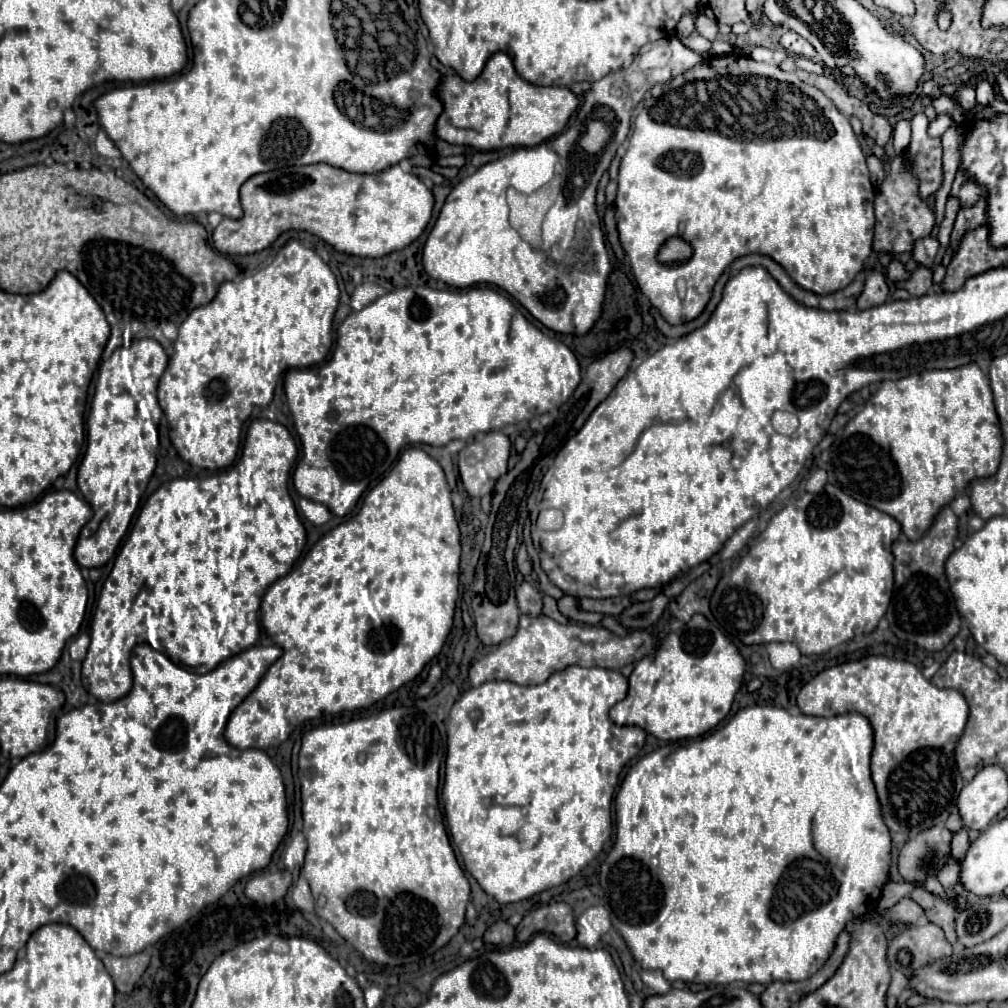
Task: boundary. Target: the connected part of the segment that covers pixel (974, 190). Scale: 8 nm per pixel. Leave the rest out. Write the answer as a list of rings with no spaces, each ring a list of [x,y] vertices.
[[[957,173],[955,183],[953,183],[953,189],[951,189],[951,197],[957,197],[959,203],[961,203],[961,207],[975,205],[979,201],[981,193],[983,193],[981,187],[977,187],[971,181],[967,181],[967,177],[963,173]]]

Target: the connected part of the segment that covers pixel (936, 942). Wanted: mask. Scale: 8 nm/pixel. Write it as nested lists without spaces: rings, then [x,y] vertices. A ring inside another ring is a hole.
[[[927,923],[923,927],[911,925],[911,927],[903,929],[889,943],[889,963],[905,975],[913,975],[917,969],[929,965],[931,961],[947,957],[947,955],[951,955],[951,943],[945,939],[943,931],[933,923]],[[901,949],[907,949],[911,953],[909,967],[903,967],[897,961],[897,953]]]

